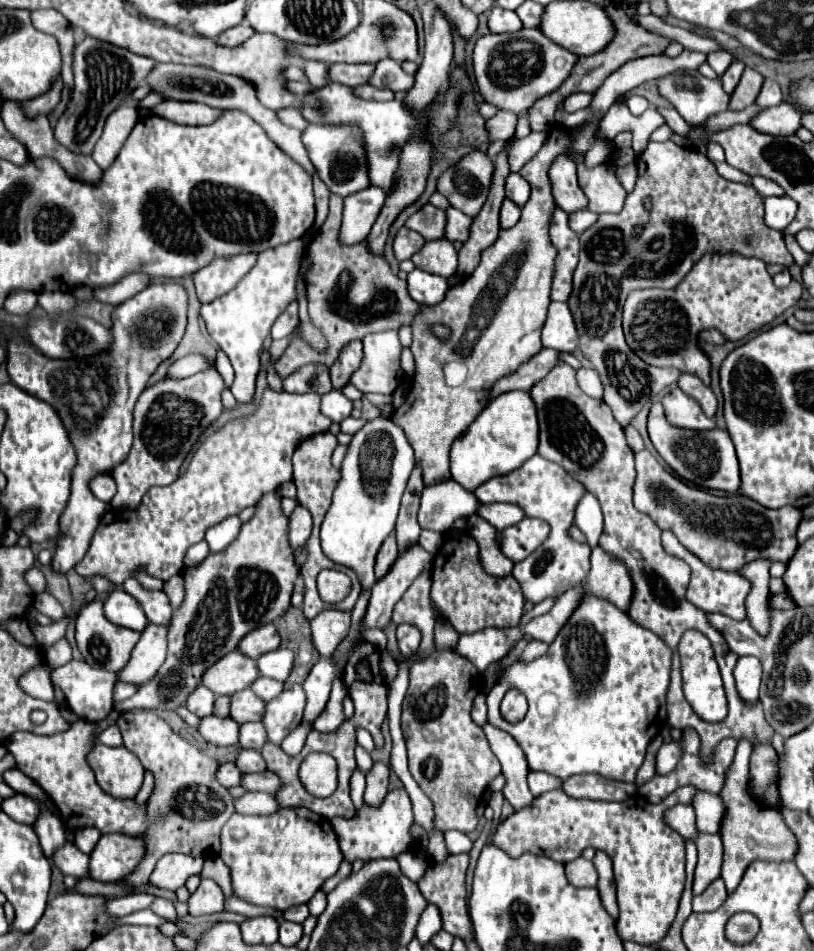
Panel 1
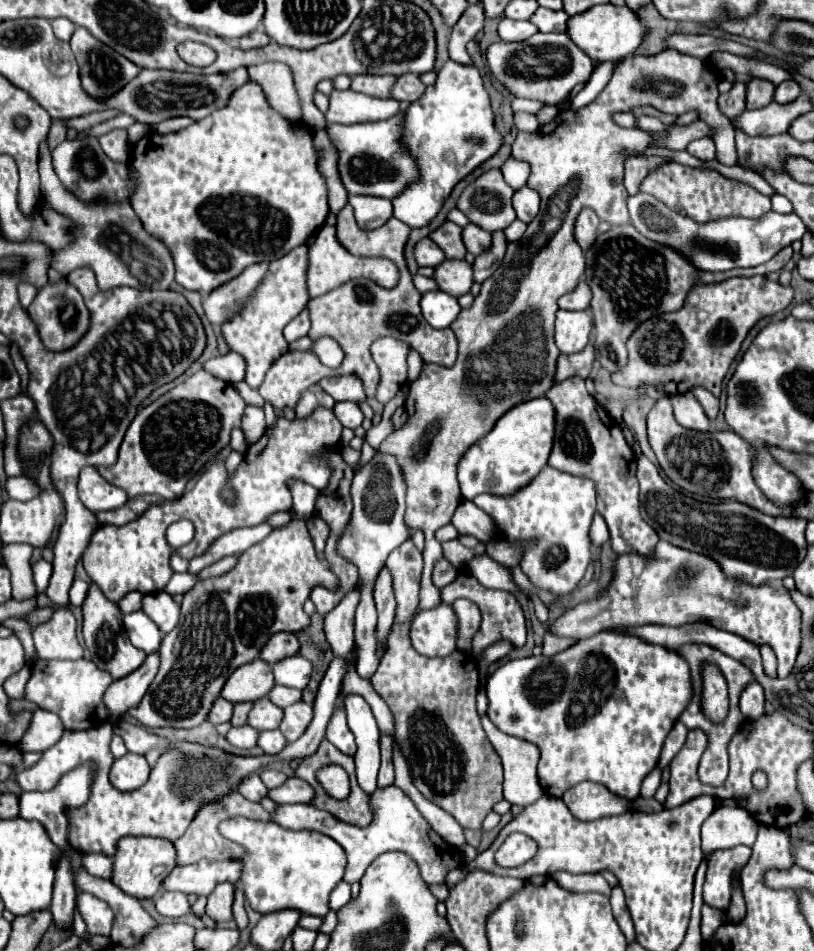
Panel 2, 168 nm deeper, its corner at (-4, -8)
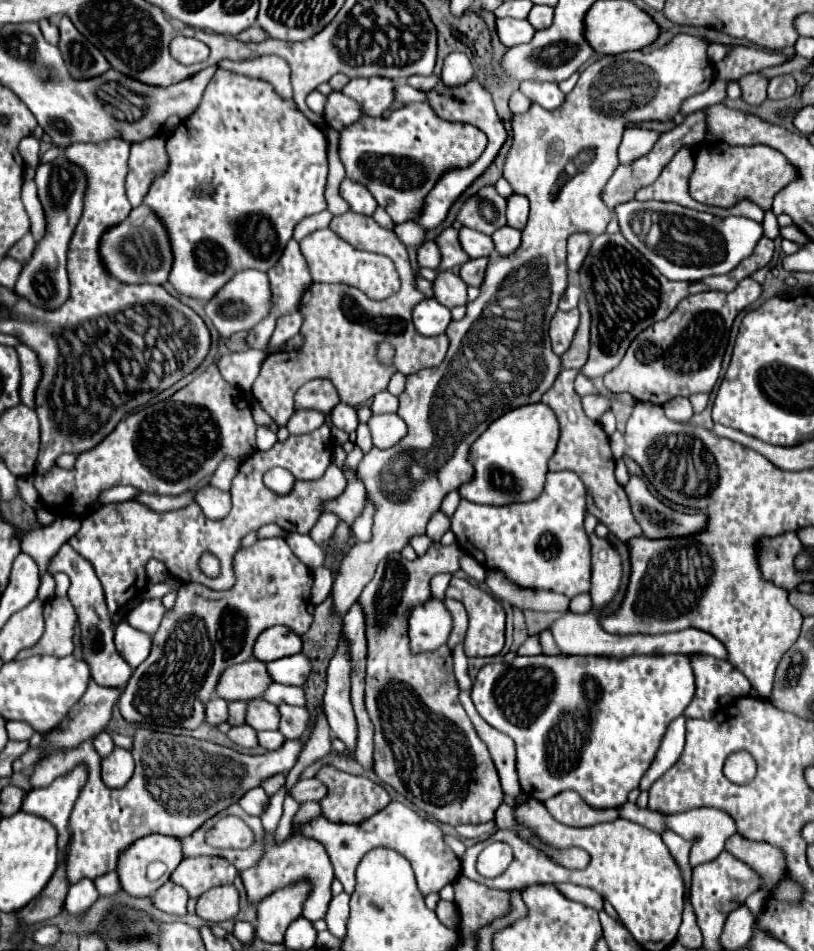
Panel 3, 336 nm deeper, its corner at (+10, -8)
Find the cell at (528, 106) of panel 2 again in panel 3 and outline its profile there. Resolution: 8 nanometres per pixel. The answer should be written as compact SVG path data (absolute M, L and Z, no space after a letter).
M522 82L520 90L526 96L530 96L532 102L540 104L546 110L554 110L556 104L562 104L564 102L564 94L558 88L558 84L554 84L554 82L532 82L532 84Z

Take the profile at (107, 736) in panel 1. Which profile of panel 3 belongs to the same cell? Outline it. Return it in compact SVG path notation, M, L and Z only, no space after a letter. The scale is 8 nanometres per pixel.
M100 732L96 738L94 738L94 750L104 758L104 756L108 756L112 750L114 750L114 742L112 742L112 738L110 738L110 734L108 732Z

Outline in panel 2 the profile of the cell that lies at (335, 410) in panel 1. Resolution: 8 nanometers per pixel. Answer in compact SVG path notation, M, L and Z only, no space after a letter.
M336 402L334 408L332 408L334 416L340 420L340 424L344 428L358 428L364 420L364 414L360 412L358 404L356 402Z

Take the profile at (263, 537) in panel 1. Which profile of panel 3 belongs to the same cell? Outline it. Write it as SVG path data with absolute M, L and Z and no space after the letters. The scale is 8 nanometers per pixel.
M262 538L254 546L240 550L234 556L234 574L236 584L232 590L216 592L202 584L182 584L178 590L178 600L172 610L164 614L164 620L158 632L152 638L152 652L140 664L130 680L128 690L120 694L118 706L126 720L144 722L156 726L180 726L180 728L198 728L206 722L204 708L216 692L220 674L240 662L252 658L252 648L256 638L274 624L290 626L300 636L308 632L312 624L312 614L308 612L310 604L310 576L312 570L302 564L284 538Z

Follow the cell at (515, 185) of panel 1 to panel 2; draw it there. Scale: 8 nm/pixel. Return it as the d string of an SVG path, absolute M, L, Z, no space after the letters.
M524 186L520 190L514 192L512 196L512 204L514 204L514 210L516 210L516 216L522 220L522 222L532 222L534 216L538 214L538 206L540 206L540 196L536 190Z

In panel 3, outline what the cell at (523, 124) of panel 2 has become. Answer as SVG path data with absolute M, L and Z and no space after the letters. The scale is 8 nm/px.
M516 90L514 94L512 94L512 98L510 98L510 110L514 112L514 114L522 114L522 112L526 112L528 108L530 108L530 100L520 92L520 90Z

